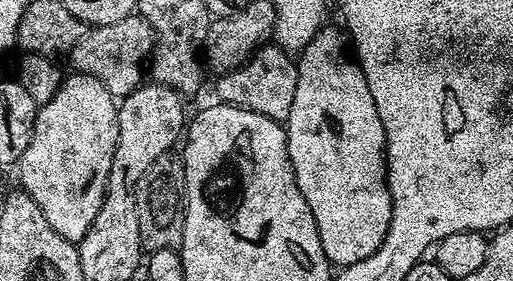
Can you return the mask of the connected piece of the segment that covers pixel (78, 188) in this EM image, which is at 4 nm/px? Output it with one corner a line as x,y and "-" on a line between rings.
81,72
65,75
61,86
48,102
36,109
36,121
30,146
18,161
19,187
38,202
46,222
62,238
79,242
90,230
104,195
118,142
118,100
98,82
98,78

